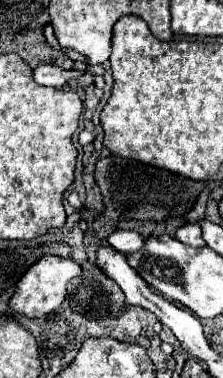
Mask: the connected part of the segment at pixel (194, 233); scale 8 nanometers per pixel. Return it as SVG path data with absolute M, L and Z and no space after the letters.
M185 224L177 230L175 234L177 240L181 240L183 244L191 244L191 246L205 246L205 240L201 238L201 226L199 224Z

